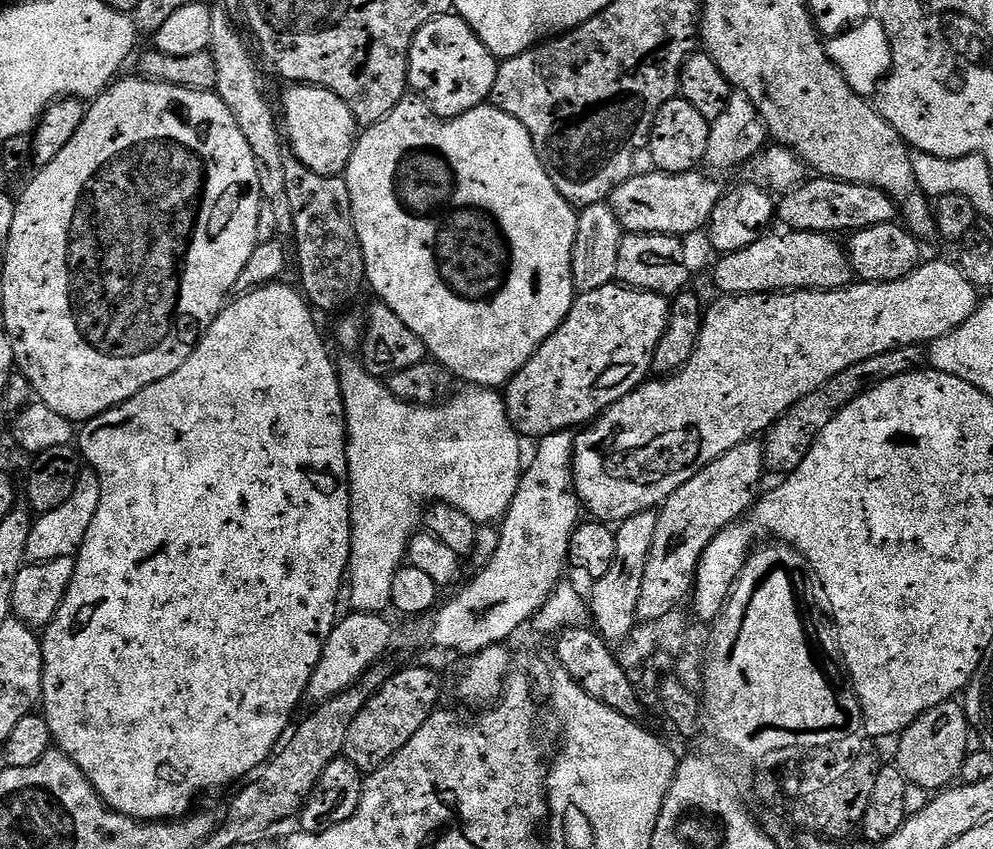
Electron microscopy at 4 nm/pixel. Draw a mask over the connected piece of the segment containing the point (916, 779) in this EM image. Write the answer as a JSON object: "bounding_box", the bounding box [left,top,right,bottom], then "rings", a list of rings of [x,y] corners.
{"bounding_box":[894,703,969,790],"rings":[[[959,703],[934,706],[929,712],[923,712],[905,732],[900,733],[900,749],[896,752],[896,760],[894,756],[895,767],[899,768],[909,784],[929,790],[947,789],[959,777],[962,762],[969,754],[968,736],[968,715]]]}

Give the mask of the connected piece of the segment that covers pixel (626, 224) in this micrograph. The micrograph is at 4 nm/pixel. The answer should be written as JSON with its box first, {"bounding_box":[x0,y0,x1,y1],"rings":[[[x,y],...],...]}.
{"bounding_box":[606,170,722,238],"rings":[[[647,170],[641,174],[634,174],[622,186],[612,191],[606,203],[611,208],[614,218],[618,218],[621,229],[625,233],[635,234],[645,232],[655,236],[678,236],[687,238],[691,232],[696,232],[705,227],[712,218],[712,212],[718,206],[722,195],[719,188],[708,176],[703,176],[703,171],[693,170],[690,172],[662,172],[659,170]]]}

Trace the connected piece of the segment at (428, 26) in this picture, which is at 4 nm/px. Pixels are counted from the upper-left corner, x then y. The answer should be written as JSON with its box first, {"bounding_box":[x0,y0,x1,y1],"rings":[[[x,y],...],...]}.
{"bounding_box":[408,14,497,120],"rings":[[[455,14],[436,16],[423,24],[414,38],[408,55],[408,86],[435,116],[453,120],[491,97],[497,67],[497,57],[482,46],[466,21]]]}

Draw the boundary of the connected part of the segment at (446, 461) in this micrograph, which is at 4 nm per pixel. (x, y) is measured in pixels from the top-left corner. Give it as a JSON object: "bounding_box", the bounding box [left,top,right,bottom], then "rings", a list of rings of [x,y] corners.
{"bounding_box":[344,378,522,614],"rings":[[[363,378],[356,384],[352,396],[356,404],[345,403],[344,415],[348,425],[348,486],[352,489],[352,559],[350,561],[350,584],[352,580],[352,608],[357,612],[375,612],[384,614],[392,608],[392,587],[394,576],[400,568],[405,567],[408,548],[412,544],[412,538],[421,531],[426,520],[426,509],[437,504],[449,504],[462,514],[470,514],[470,518],[476,520],[477,525],[495,525],[503,521],[508,513],[510,502],[514,502],[514,494],[520,485],[522,475],[522,463],[520,464],[521,437],[512,427],[508,411],[504,405],[504,397],[499,391],[490,388],[465,387],[465,392],[453,395],[447,402],[437,403],[431,408],[419,408],[416,404],[407,404],[388,393],[387,387],[379,379]]]}

